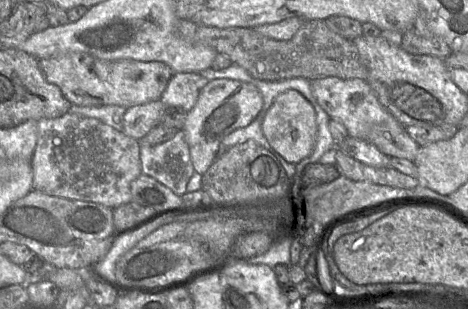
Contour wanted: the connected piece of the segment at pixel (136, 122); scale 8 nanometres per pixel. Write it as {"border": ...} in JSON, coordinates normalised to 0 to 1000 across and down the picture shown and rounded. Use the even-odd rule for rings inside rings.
{"border":[[[342,320],[271,350],[259,427],[293,456],[299,453],[340,401],[355,350]]]}

